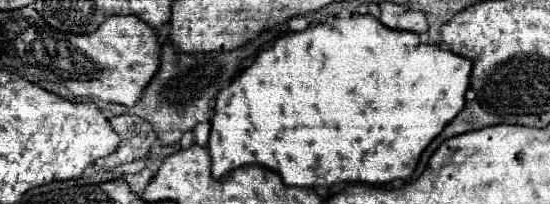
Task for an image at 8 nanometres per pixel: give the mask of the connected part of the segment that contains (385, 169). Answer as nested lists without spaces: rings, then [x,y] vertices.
[[[337,16],[327,24],[309,26],[307,30],[295,34],[285,34],[273,44],[273,48],[259,52],[255,62],[249,68],[245,68],[223,92],[219,92],[215,104],[215,116],[211,120],[211,136],[207,144],[213,158],[213,178],[221,178],[223,174],[245,164],[259,164],[279,172],[285,184],[301,188],[329,187],[339,182],[357,182],[357,180],[367,184],[387,184],[393,180],[405,180],[415,172],[417,162],[423,150],[429,146],[429,142],[435,136],[439,136],[441,130],[463,110],[465,92],[469,88],[469,72],[471,72],[471,62],[467,58],[461,58],[439,46],[423,44],[419,36],[413,32],[407,34],[407,32],[389,30],[373,16],[349,16],[349,18]]]

